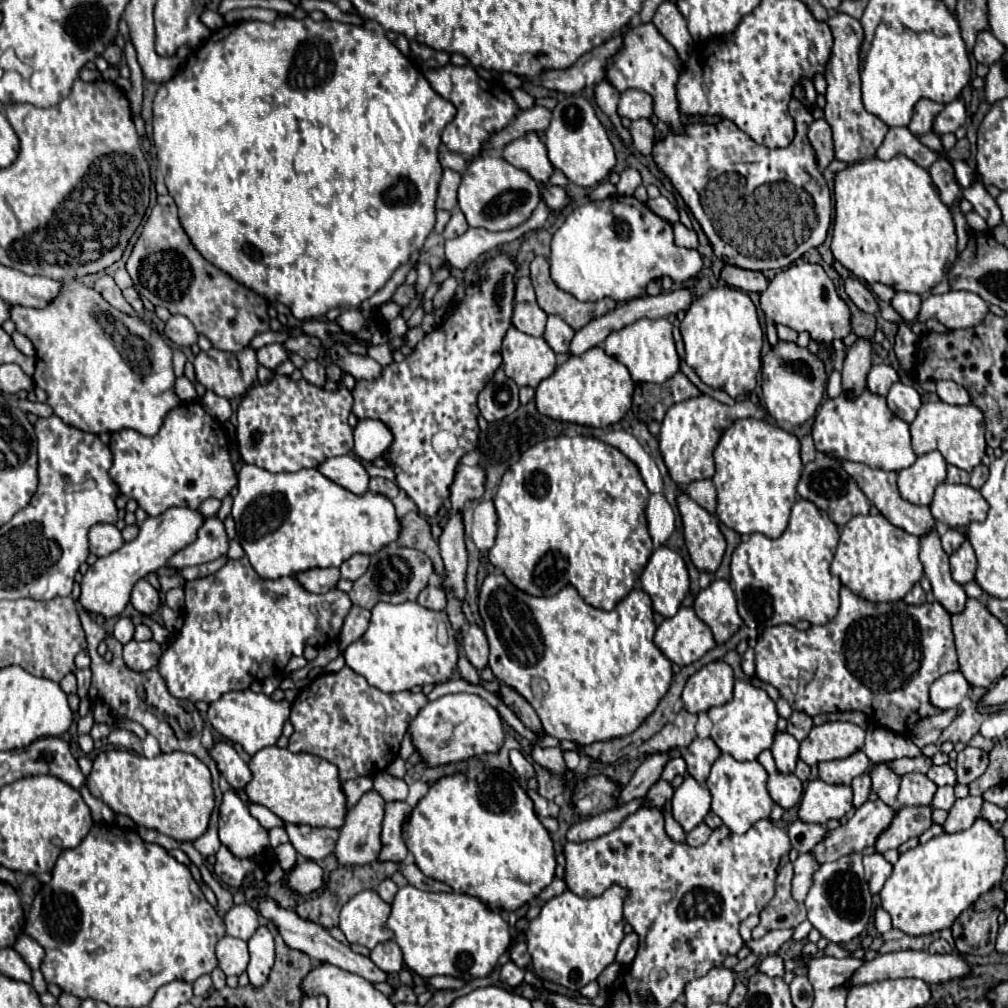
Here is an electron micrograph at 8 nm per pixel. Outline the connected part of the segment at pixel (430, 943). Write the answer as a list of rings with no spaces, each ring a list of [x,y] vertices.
[[[415,886],[399,888],[393,900],[393,910],[387,920],[387,928],[393,930],[395,934],[393,940],[399,944],[403,952],[405,966],[423,978],[439,974],[439,976],[453,976],[471,982],[473,978],[487,976],[511,942],[511,932],[503,916],[483,906],[477,898],[457,892],[423,892]]]

